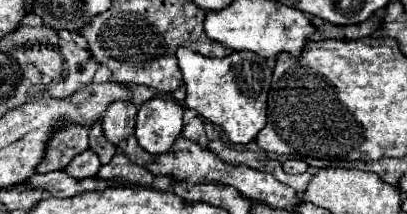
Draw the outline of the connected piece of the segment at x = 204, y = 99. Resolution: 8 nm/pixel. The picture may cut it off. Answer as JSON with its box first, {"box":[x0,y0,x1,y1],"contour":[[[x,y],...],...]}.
{"box":[177,48,273,144],"contour":[[[179,48],[177,60],[187,86],[187,108],[221,126],[233,144],[247,144],[255,140],[257,132],[267,122],[267,92],[273,76],[267,60],[249,50],[233,52],[225,58],[209,58],[189,48]]]}

